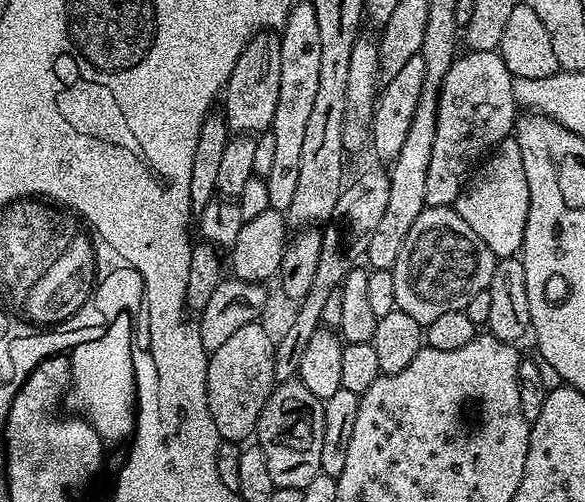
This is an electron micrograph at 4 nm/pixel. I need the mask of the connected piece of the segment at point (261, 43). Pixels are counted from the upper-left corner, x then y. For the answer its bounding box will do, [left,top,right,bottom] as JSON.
[222,29,282,135]

